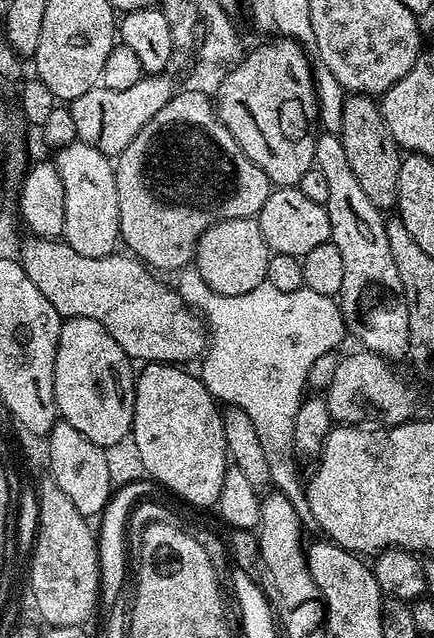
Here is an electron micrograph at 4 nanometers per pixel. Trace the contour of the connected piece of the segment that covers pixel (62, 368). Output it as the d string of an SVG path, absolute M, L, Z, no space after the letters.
M92 318L63 319L60 338L56 346L56 362L54 363L54 397L56 398L58 415L61 419L67 420L72 426L76 426L76 430L80 430L80 434L84 434L84 438L88 438L98 448L113 449L113 444L118 444L125 436L127 439L131 435L134 427L134 382L136 372L135 369L132 370L130 367L132 367L130 357L124 354L124 350L120 350L120 346L116 346L116 338L112 338L112 334L108 334L108 330L104 330L104 326L100 326L100 322L96 322Z

